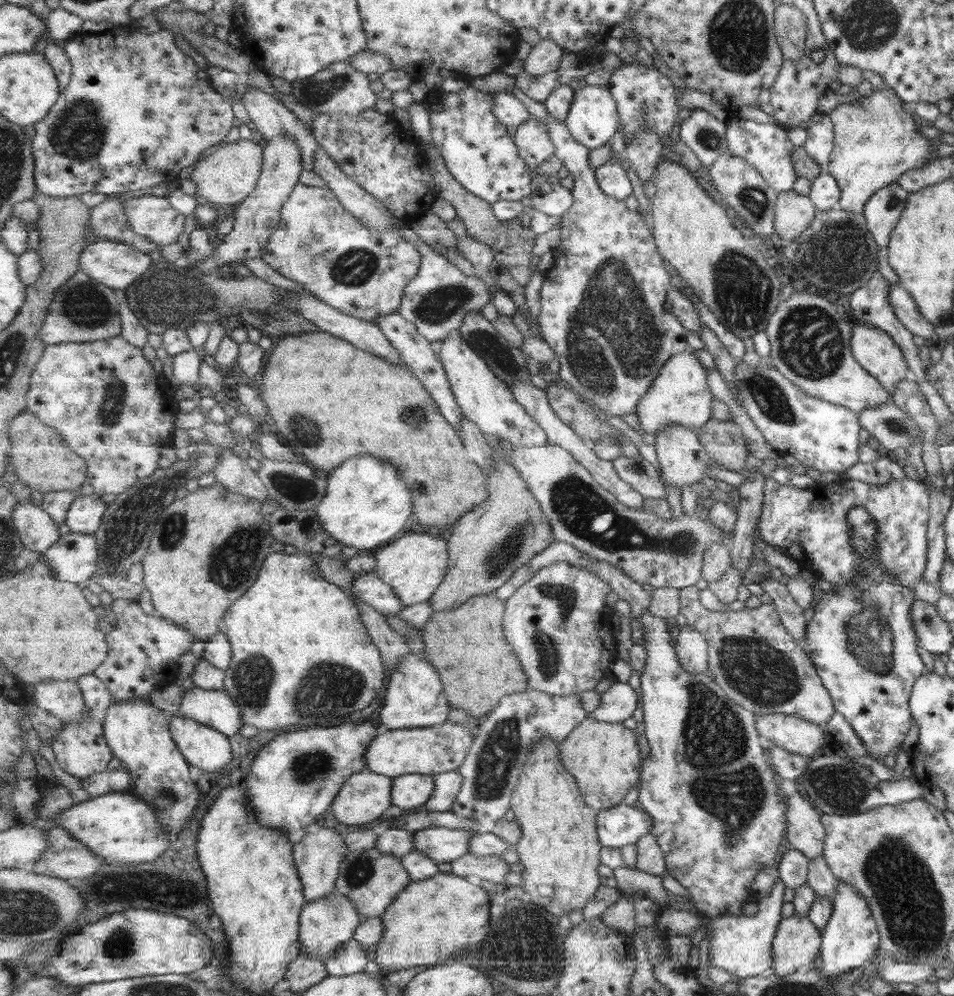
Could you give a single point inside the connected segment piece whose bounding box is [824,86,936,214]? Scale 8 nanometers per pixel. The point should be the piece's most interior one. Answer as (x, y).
(875, 141)

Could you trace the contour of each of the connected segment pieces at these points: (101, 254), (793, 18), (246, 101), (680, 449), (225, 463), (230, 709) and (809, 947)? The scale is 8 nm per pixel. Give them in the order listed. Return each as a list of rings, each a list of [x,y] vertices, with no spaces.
[[[103,239],[86,246],[81,254],[80,270],[109,288],[127,289],[139,281],[152,263],[149,253],[131,244]]]
[[[778,4],[774,8],[773,28],[776,43],[787,62],[797,63],[803,56],[806,18],[794,6]]]
[[[248,86],[248,91],[241,98],[250,121],[257,127],[257,134],[265,140],[275,139],[275,137],[291,137],[293,141],[297,141],[301,153],[303,153],[303,164],[307,171],[313,171],[316,164],[315,153],[319,151],[320,144],[317,142],[316,137],[312,134],[311,130],[301,122],[297,113],[291,112],[288,105],[278,100],[276,95],[269,94],[256,86]]]
[[[668,424],[668,426],[655,434],[655,438],[656,456],[659,462],[662,480],[666,486],[674,485],[682,488],[688,486],[688,484],[700,485],[700,480],[703,476],[709,476],[709,478],[714,480],[721,480],[721,482],[726,482],[735,487],[742,484],[742,473],[725,469],[709,458],[694,428],[679,426],[678,424]]]
[[[222,450],[213,473],[216,480],[231,492],[254,498],[261,503],[271,497],[258,473],[247,464],[247,459],[237,455],[237,451]]]
[[[195,686],[187,690],[179,713],[185,718],[217,729],[230,738],[239,737],[239,729],[243,725],[247,726],[242,709],[224,688],[205,690]]]
[[[797,916],[778,920],[777,930],[771,941],[772,965],[768,973],[787,976],[809,968],[818,954],[821,932],[810,923],[808,917]]]

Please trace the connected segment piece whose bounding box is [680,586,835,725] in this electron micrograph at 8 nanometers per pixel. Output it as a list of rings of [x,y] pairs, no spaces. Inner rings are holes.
[[[697,586],[681,589],[680,592],[680,613],[687,619],[687,625],[697,630],[708,642],[707,670],[713,675],[715,684],[720,685],[733,701],[741,705],[741,708],[756,712],[758,715],[765,713],[795,715],[816,725],[825,722],[835,713],[829,693],[823,688],[821,680],[815,673],[810,653],[797,647],[793,637],[781,625],[772,604],[761,604],[757,608],[745,608],[737,612],[731,610],[712,612],[701,606]]]

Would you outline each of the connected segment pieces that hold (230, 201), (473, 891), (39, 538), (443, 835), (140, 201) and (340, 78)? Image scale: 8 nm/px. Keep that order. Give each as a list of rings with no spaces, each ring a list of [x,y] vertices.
[[[256,137],[250,140],[239,139],[234,143],[220,146],[215,152],[199,161],[192,171],[189,179],[198,188],[197,196],[201,201],[231,210],[234,206],[243,203],[257,190],[257,184],[263,174],[265,149],[266,146]]]
[[[439,872],[431,878],[409,883],[381,916],[384,922],[383,938],[371,950],[371,959],[378,968],[375,973],[387,975],[395,970],[405,970],[413,966],[423,966],[423,964],[435,967],[437,966],[437,948],[441,952],[447,952],[447,956],[453,956],[453,952],[457,952],[459,948],[463,950],[469,944],[483,942],[491,930],[489,908],[491,908],[491,902],[489,902],[487,889],[471,884],[465,880],[465,877],[453,875],[451,872]]]
[[[29,499],[25,503],[18,502],[14,521],[26,550],[43,554],[62,537],[53,517]]]
[[[426,828],[414,834],[414,848],[435,862],[449,862],[460,859],[470,852],[470,840],[475,833],[472,830],[451,830],[450,828]]]
[[[142,195],[124,202],[124,209],[129,217],[131,228],[141,236],[145,236],[154,244],[166,246],[177,242],[179,236],[185,232],[185,216],[177,210],[167,196]]]
[[[349,61],[330,64],[313,76],[293,81],[292,93],[301,104],[315,114],[321,113],[331,117],[337,114],[361,114],[366,109],[374,108],[379,98],[372,89],[367,74],[358,70]]]

